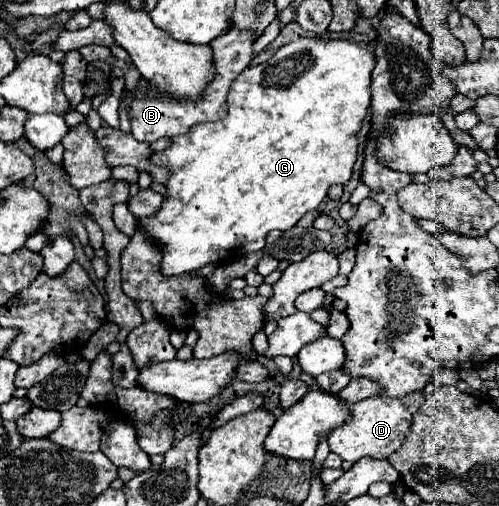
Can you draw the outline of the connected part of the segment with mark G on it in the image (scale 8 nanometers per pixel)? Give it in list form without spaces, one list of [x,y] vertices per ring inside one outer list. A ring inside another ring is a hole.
[[[301,37],[293,43],[287,43],[277,49],[277,53],[259,65],[247,67],[233,83],[227,95],[227,115],[221,121],[215,123],[199,123],[189,131],[189,135],[179,135],[173,139],[173,145],[167,147],[165,151],[155,153],[151,159],[157,165],[169,167],[171,169],[171,179],[167,181],[167,201],[161,205],[159,213],[155,217],[145,217],[139,219],[139,229],[147,229],[151,239],[161,243],[163,247],[163,261],[161,261],[161,271],[163,275],[181,275],[189,273],[195,269],[205,267],[207,263],[221,263],[227,259],[227,255],[247,255],[253,251],[259,251],[265,245],[265,237],[269,231],[279,229],[287,231],[297,221],[309,213],[319,209],[319,205],[325,201],[329,187],[333,185],[345,185],[351,179],[353,165],[357,159],[357,133],[361,131],[363,119],[367,117],[367,109],[371,105],[371,71],[375,67],[375,55],[373,55],[373,45],[375,41],[369,43],[355,43],[347,39],[321,39],[321,37]]]

